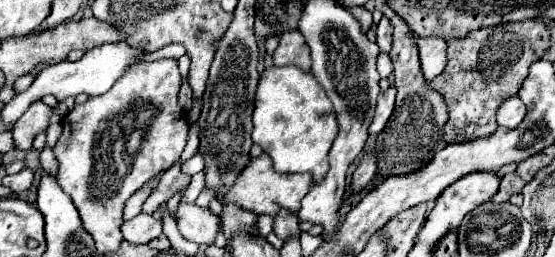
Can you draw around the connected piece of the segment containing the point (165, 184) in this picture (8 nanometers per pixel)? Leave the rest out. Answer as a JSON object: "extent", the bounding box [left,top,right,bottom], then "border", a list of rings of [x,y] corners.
{"extent":[142,161,191,215],"border":[[[178,161],[163,174],[143,204],[142,213],[152,215],[163,202],[167,202],[177,192],[185,190],[190,182],[191,176],[182,173],[181,163]]]}

